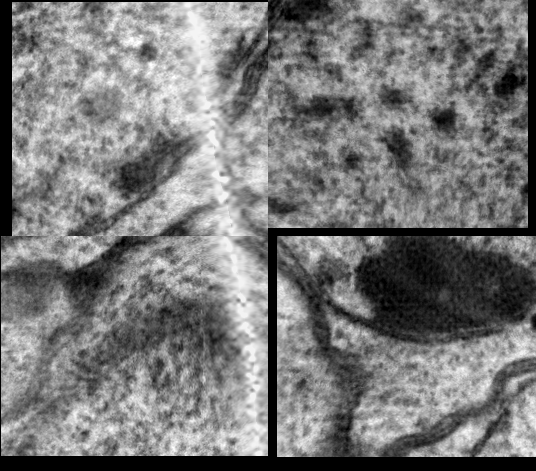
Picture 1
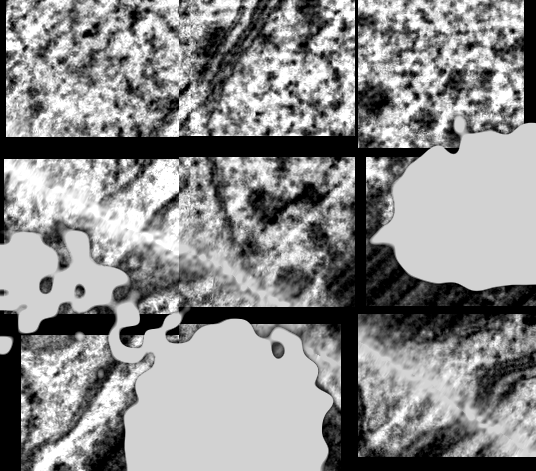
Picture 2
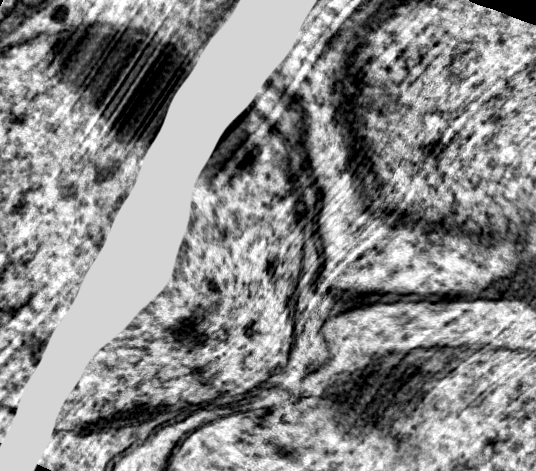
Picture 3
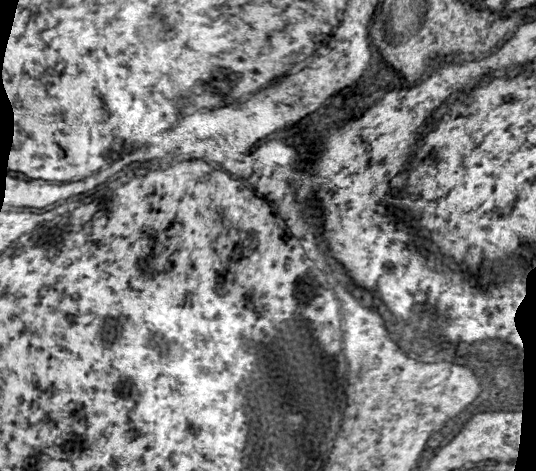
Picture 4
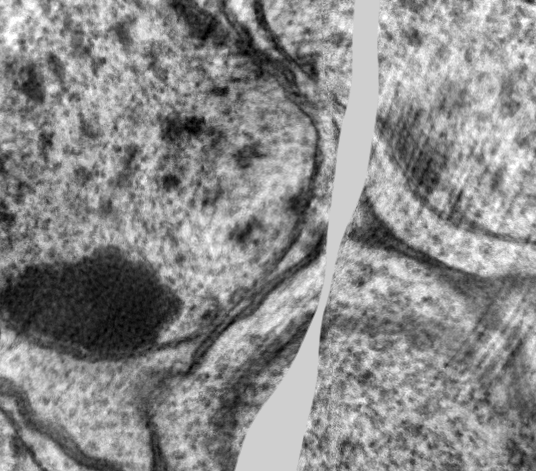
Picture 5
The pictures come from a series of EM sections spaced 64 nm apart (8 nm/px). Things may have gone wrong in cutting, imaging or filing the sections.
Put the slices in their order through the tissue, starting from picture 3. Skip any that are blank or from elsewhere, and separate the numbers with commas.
3, 5, 1, 4, 2

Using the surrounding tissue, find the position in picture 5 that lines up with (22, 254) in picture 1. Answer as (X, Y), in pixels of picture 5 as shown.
(531, 258)

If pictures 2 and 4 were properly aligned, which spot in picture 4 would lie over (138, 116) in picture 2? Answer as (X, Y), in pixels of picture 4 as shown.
(199, 87)

